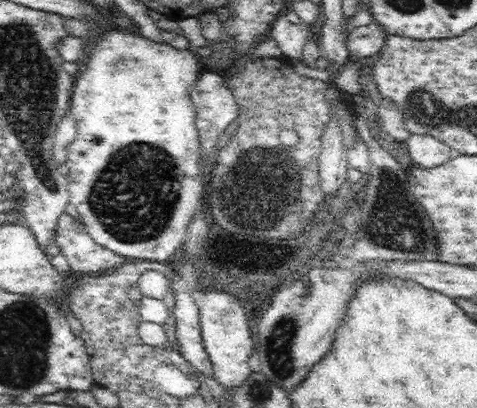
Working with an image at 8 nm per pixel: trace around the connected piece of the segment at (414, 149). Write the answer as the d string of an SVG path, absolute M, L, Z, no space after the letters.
M411 134L404 143L412 164L422 168L438 166L455 154L452 148L430 135Z

